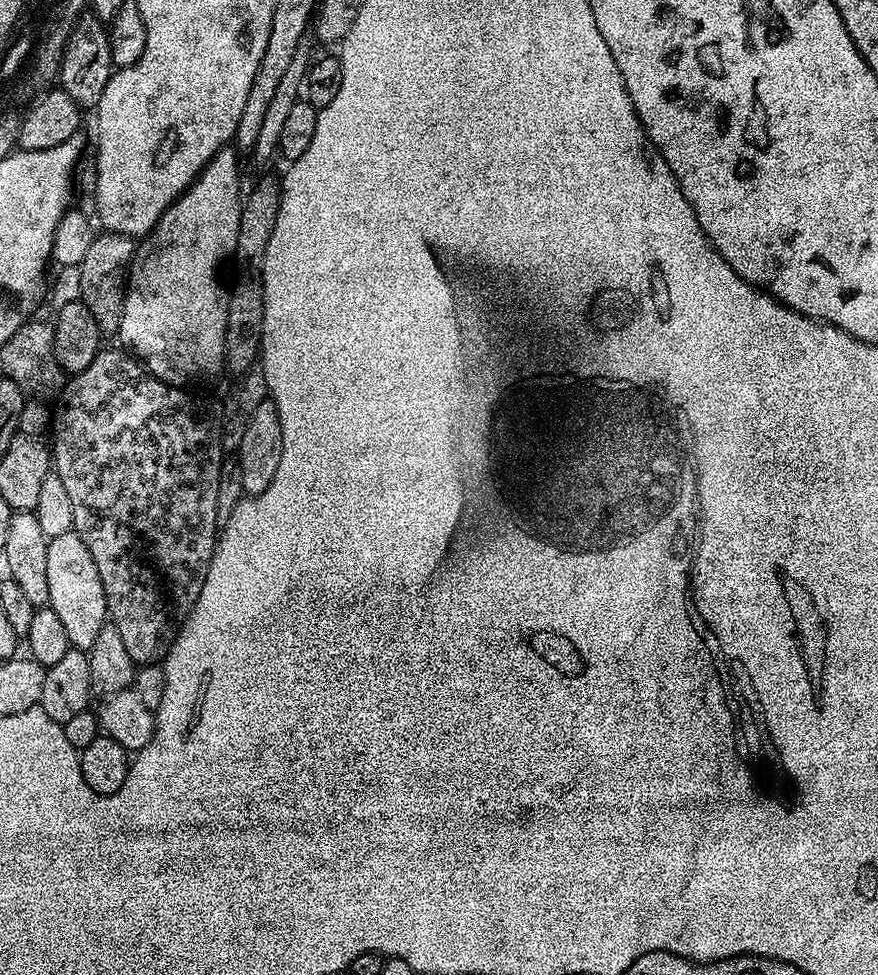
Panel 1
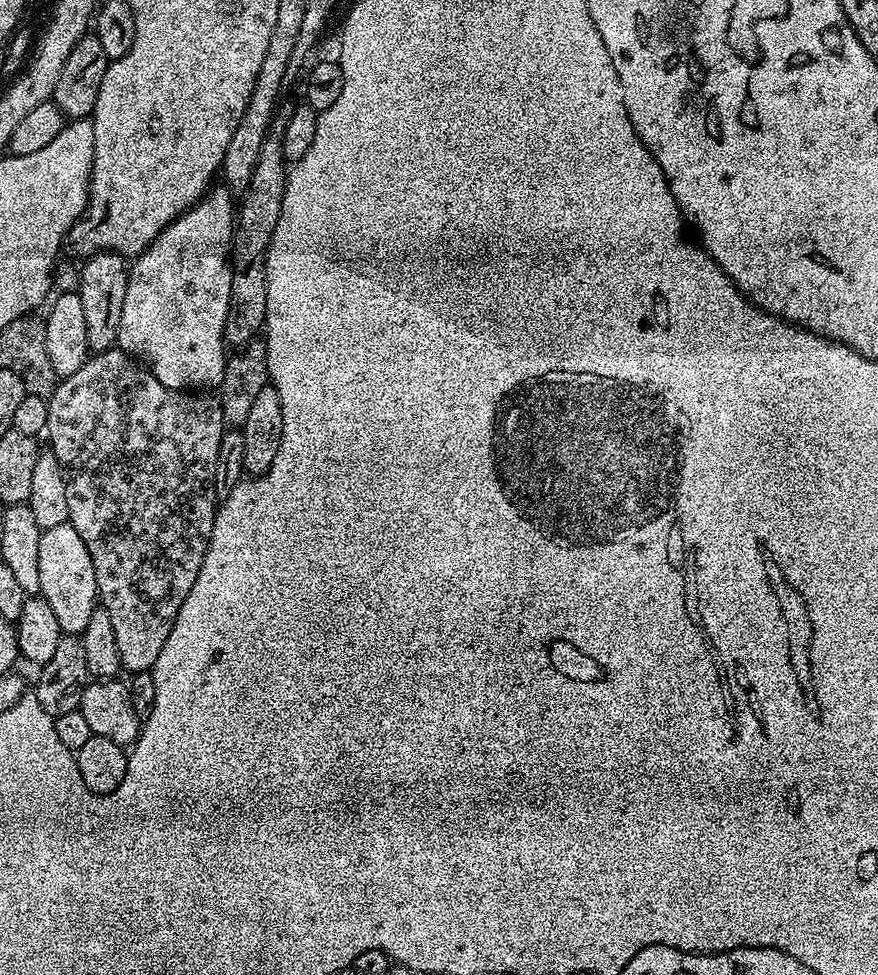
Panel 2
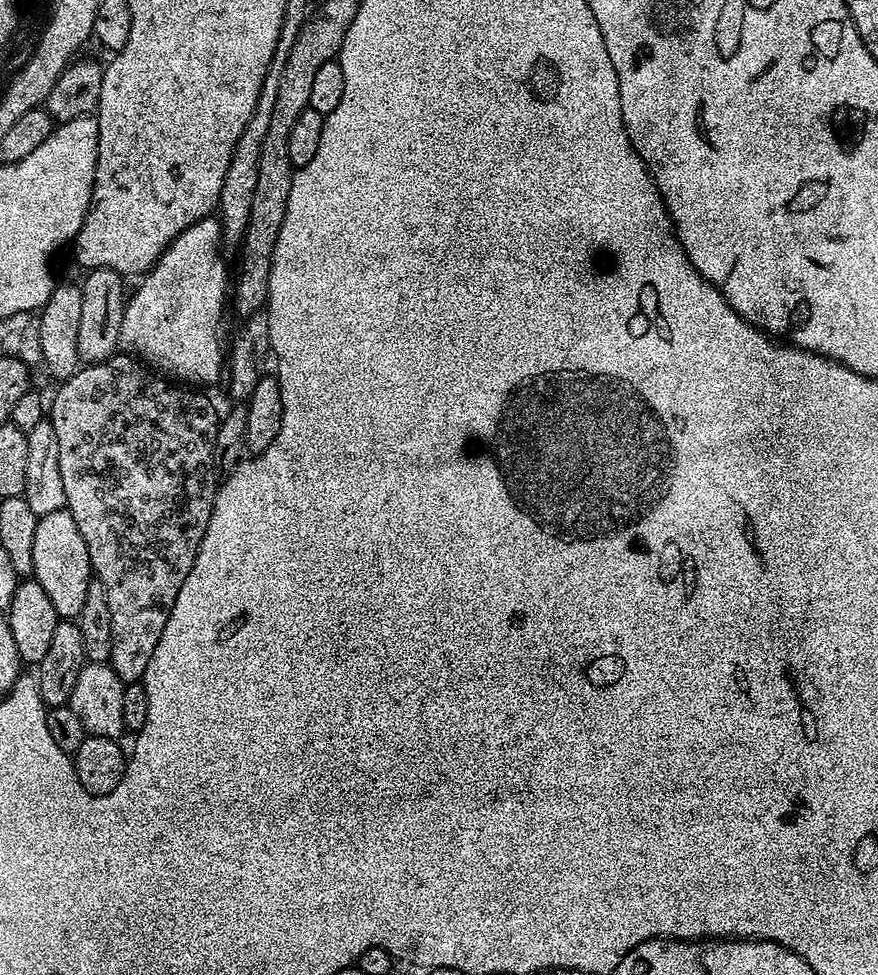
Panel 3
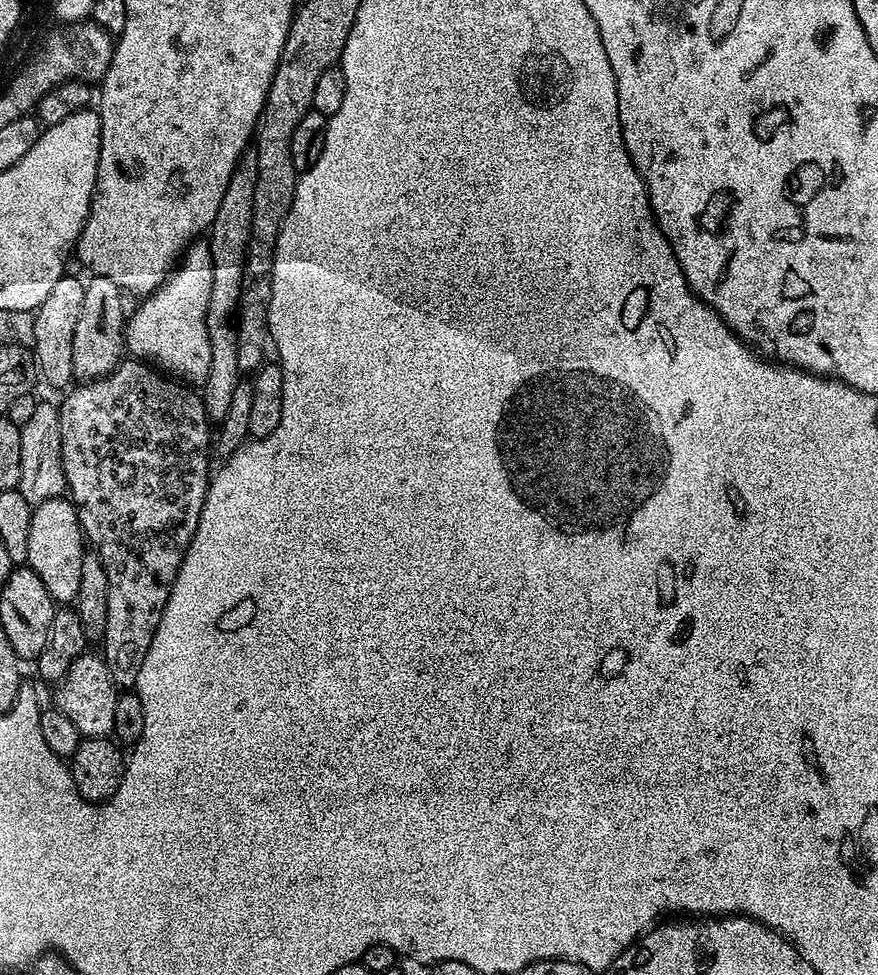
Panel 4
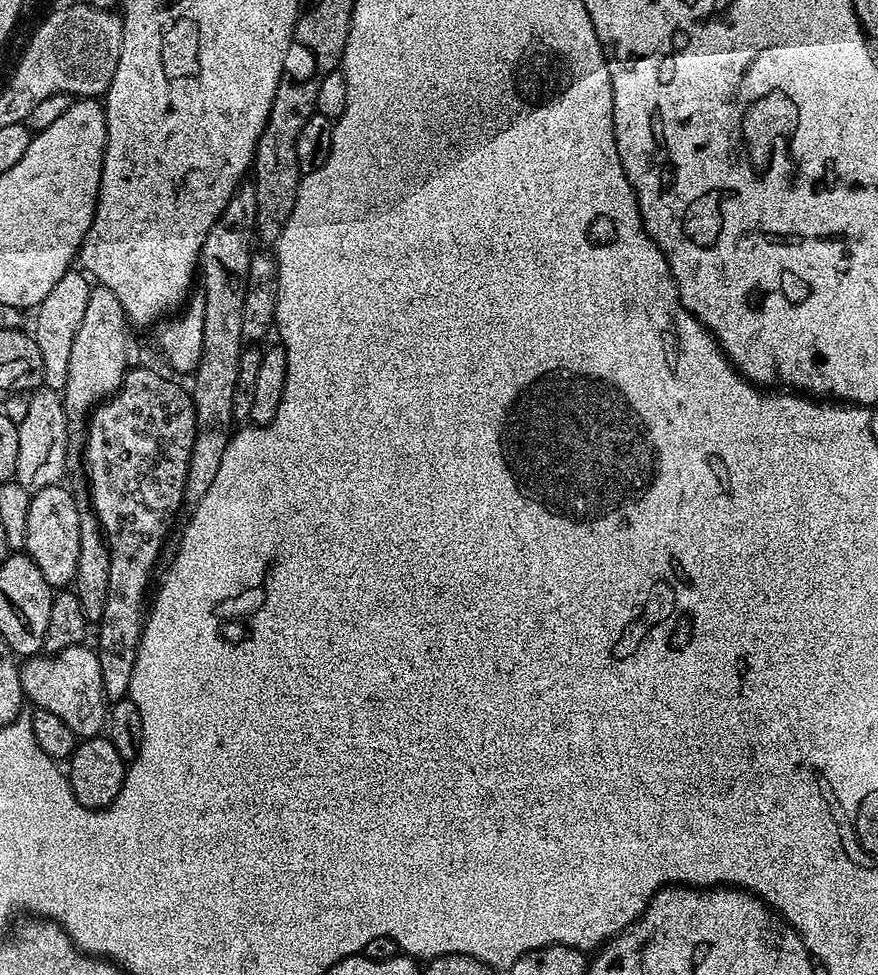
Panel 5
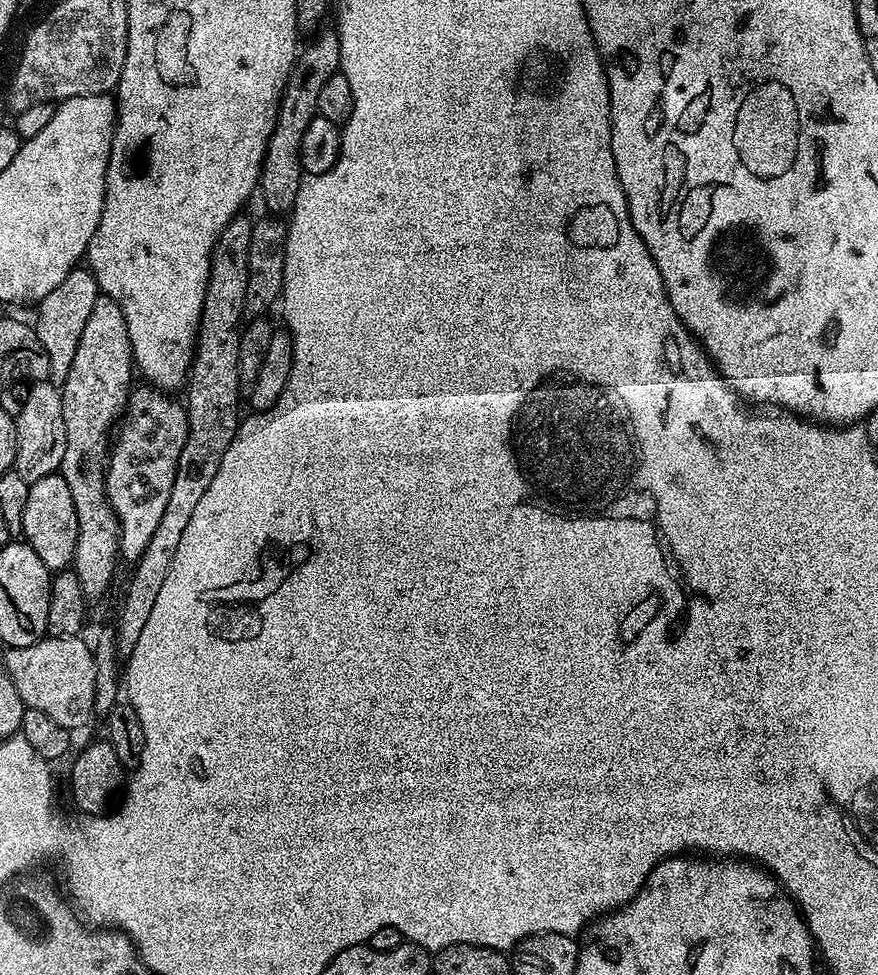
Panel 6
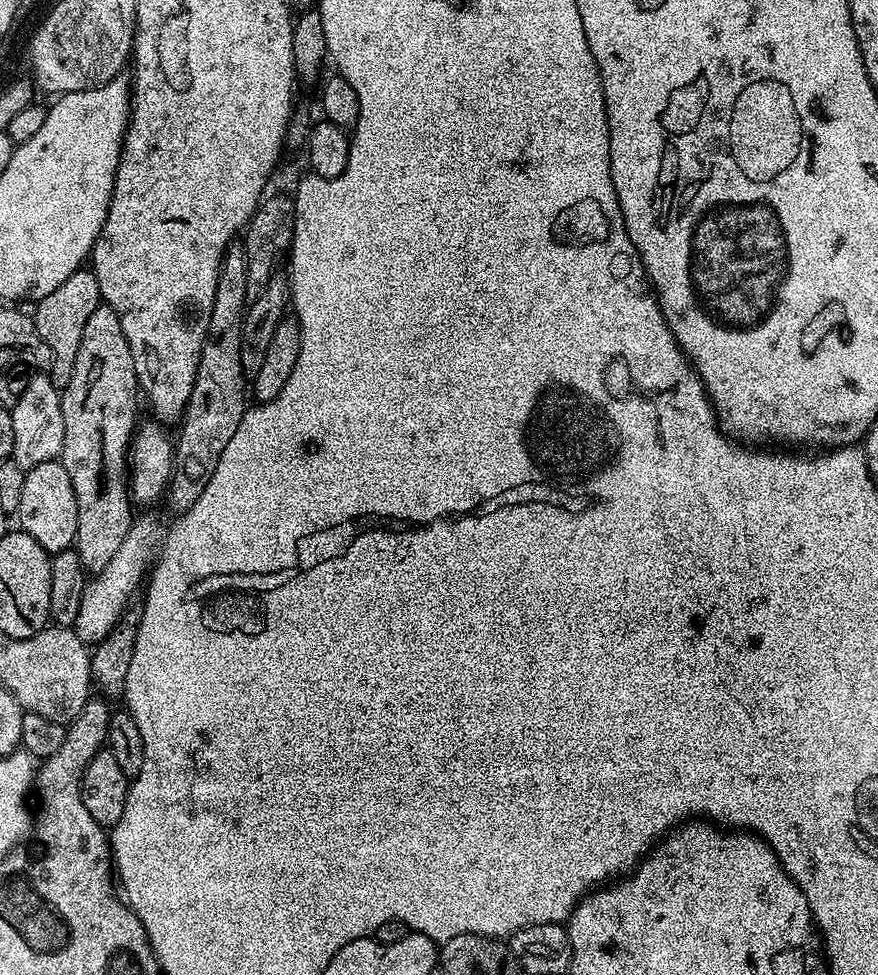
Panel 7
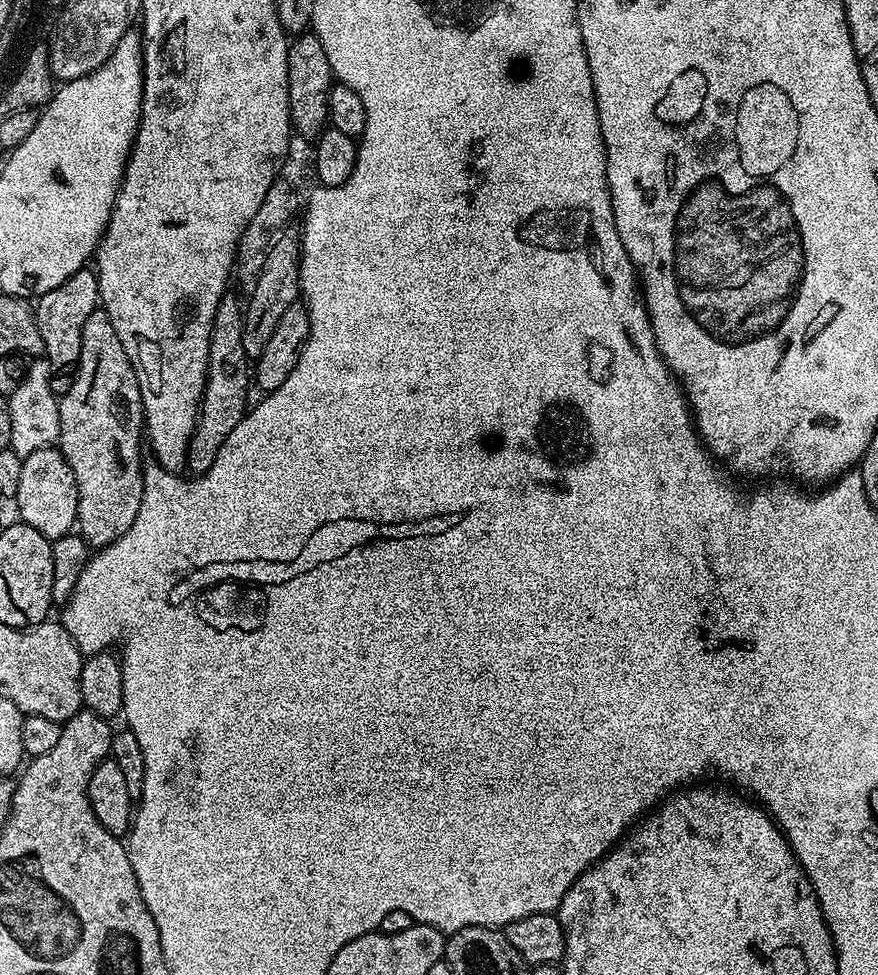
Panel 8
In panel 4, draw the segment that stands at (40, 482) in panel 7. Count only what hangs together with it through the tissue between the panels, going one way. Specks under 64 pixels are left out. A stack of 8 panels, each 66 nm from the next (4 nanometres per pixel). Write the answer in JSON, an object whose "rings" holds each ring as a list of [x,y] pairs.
{"rings":[[[59,496],[50,498],[46,502],[35,505],[32,509],[32,521],[30,522],[30,546],[28,547],[27,567],[42,578],[42,586],[52,595],[57,602],[75,601],[78,594],[78,586],[82,583],[82,558],[86,555],[86,541],[84,532],[80,528],[80,519],[76,513],[76,506],[71,499]]]}

